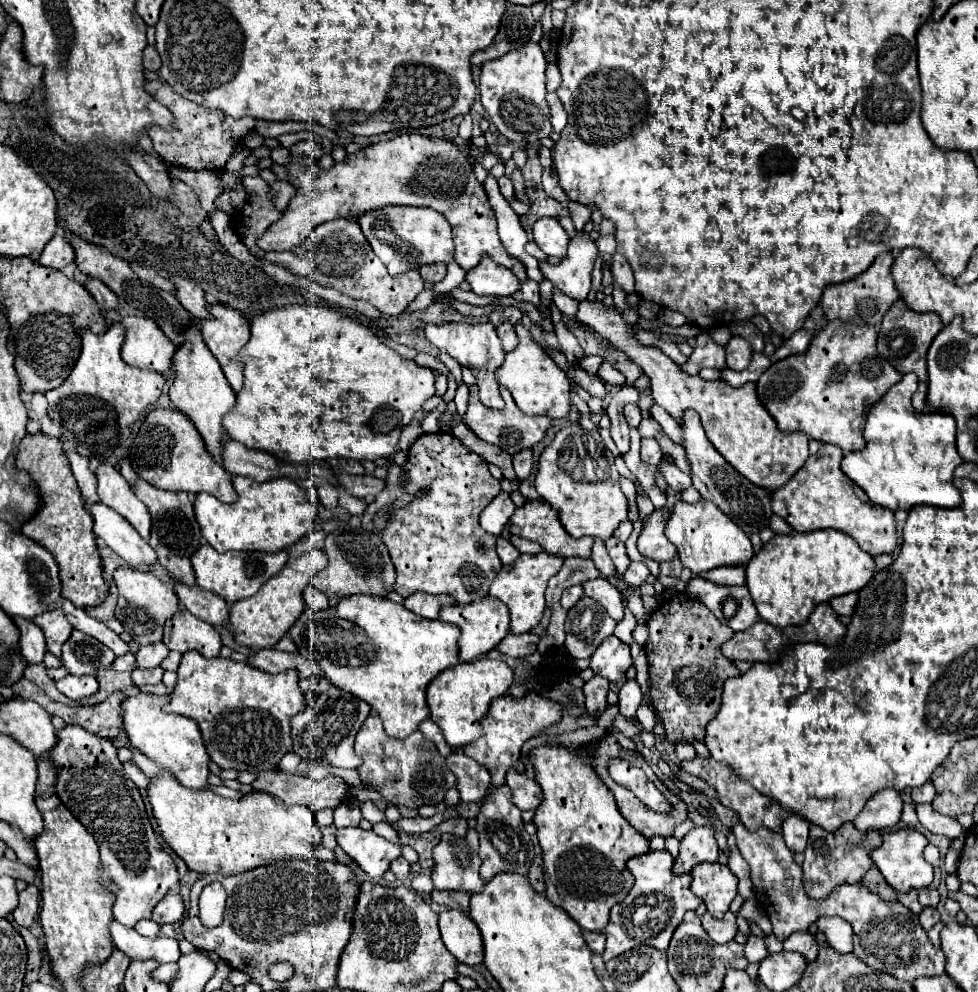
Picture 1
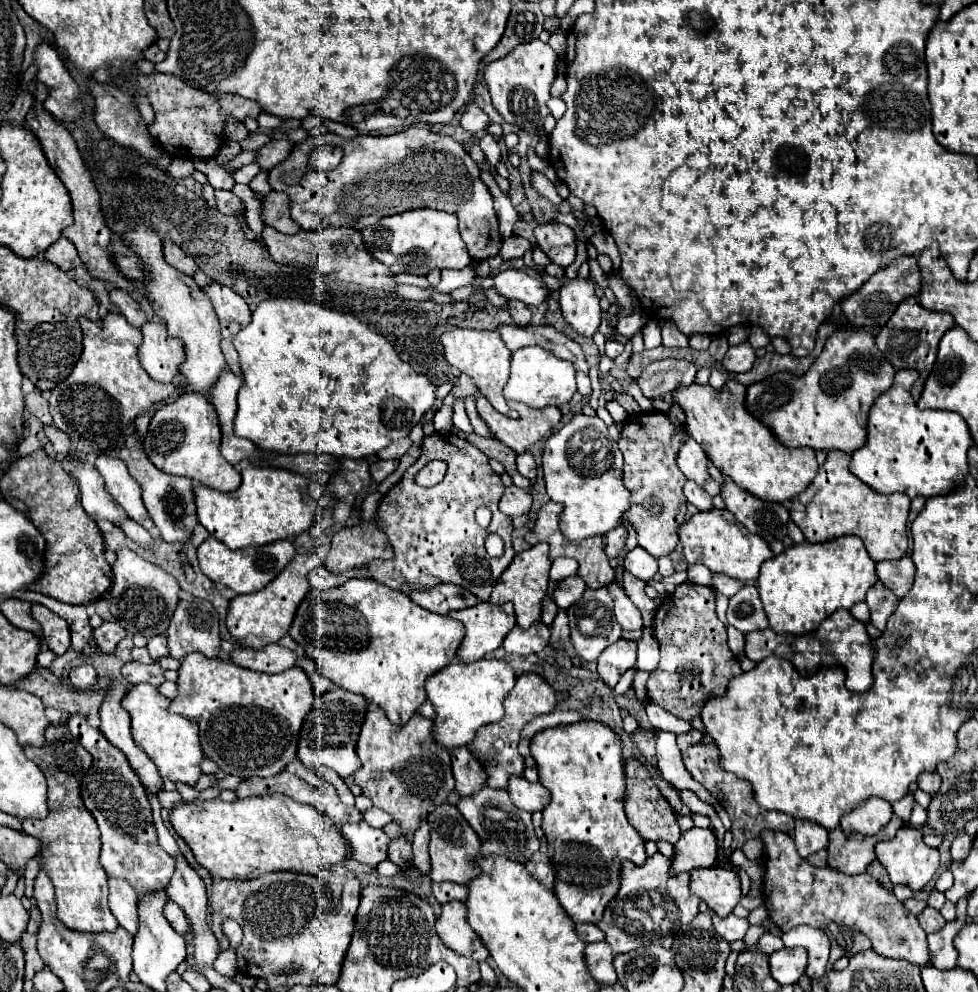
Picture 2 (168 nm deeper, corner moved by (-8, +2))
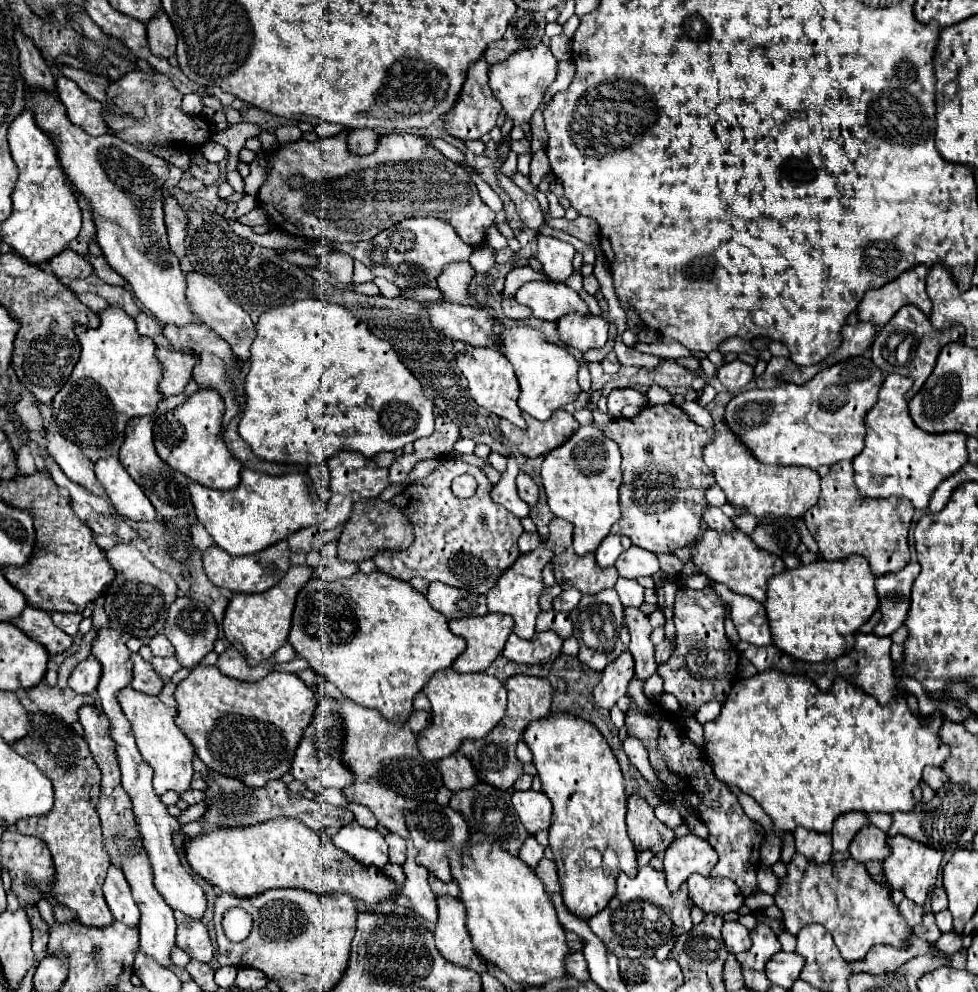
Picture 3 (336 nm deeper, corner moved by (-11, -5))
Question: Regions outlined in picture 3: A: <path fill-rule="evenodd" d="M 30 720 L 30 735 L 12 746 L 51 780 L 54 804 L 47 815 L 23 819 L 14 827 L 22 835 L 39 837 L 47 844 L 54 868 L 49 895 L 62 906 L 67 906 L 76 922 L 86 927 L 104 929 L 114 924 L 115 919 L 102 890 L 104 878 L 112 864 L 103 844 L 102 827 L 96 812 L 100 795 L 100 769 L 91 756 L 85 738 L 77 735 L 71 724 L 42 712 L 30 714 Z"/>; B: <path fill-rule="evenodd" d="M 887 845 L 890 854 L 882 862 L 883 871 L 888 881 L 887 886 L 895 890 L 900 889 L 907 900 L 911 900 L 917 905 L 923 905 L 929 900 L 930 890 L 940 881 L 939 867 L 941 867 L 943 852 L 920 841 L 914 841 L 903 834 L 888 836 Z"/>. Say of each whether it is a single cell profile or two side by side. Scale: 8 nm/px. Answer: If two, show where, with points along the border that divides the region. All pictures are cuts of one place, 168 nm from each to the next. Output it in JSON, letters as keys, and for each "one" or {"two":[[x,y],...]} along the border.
{"A":"one","B":"one"}

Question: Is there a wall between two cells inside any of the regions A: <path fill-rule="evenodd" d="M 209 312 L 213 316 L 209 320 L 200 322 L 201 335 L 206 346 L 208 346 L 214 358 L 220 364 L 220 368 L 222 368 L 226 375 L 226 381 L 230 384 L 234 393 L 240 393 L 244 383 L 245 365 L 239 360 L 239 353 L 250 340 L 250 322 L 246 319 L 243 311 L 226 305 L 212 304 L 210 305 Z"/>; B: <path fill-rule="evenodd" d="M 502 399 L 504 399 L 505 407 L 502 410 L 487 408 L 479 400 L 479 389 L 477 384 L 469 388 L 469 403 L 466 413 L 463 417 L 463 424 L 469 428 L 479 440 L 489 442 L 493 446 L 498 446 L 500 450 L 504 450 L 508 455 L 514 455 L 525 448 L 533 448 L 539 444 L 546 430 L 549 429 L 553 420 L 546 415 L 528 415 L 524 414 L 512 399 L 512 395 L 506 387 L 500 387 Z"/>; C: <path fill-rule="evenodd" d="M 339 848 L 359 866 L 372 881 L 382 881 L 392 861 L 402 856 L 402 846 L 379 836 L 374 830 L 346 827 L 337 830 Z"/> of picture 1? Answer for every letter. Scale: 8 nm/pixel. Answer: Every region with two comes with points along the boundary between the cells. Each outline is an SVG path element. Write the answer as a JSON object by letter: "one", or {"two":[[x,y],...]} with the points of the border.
{"A":"one","B":"one","C":"one"}

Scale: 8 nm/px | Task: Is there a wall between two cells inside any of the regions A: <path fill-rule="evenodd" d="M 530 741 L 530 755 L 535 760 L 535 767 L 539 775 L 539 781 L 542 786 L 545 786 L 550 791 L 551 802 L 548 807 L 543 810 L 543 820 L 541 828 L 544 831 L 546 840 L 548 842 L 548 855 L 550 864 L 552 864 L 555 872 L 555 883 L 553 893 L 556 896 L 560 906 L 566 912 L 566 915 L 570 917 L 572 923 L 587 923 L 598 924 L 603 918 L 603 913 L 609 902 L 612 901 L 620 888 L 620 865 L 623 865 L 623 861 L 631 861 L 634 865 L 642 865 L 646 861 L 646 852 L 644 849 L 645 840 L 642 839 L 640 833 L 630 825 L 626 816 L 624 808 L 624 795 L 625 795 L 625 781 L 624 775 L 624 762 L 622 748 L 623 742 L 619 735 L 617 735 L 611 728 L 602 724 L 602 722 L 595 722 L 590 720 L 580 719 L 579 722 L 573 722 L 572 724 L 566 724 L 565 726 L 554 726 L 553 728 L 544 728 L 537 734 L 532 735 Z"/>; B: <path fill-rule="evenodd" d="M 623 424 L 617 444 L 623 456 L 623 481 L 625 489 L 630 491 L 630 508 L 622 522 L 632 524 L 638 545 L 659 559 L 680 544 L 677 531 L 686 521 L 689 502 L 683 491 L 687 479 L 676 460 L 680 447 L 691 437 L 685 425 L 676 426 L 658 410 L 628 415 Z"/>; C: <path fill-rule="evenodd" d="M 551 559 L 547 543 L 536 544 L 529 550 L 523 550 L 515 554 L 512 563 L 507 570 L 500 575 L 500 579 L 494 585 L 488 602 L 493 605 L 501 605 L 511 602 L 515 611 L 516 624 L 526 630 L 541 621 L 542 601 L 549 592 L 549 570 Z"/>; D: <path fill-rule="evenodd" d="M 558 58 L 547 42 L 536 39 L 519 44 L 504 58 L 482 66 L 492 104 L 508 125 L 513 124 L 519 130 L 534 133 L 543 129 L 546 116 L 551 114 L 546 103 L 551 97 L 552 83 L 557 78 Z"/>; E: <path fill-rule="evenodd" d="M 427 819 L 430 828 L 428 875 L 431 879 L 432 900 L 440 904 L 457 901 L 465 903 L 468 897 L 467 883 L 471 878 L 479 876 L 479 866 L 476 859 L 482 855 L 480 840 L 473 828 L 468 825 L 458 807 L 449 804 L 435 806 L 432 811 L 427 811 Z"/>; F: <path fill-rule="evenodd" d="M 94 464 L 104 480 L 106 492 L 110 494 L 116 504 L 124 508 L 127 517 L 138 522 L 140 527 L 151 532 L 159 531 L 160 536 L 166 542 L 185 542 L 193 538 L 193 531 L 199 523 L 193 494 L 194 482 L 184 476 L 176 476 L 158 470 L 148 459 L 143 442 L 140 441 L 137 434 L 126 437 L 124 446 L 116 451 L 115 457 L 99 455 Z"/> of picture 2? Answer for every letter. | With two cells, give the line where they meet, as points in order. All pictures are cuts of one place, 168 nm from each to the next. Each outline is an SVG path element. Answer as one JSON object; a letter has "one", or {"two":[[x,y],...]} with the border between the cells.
{"A":"one","B":"one","C":"one","D":"one","E":{"two":[[432,882],[449,880],[466,885]]},"F":{"two":[[115,457],[123,463],[127,471],[139,483],[143,505],[153,521],[155,529]]}}

